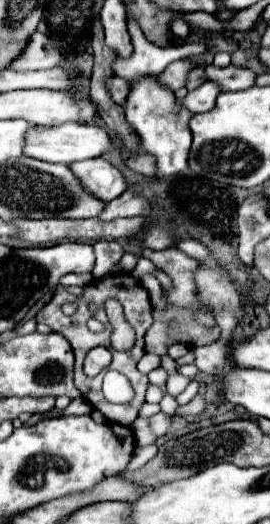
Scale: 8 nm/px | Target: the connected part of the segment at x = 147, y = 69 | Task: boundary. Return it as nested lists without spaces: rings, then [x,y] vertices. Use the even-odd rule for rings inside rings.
[[[128,19],[128,29],[132,33],[132,43],[134,43],[134,51],[128,59],[116,59],[112,63],[112,73],[120,75],[128,81],[140,77],[140,75],[160,75],[160,71],[166,69],[166,65],[170,65],[172,61],[178,59],[186,59],[192,55],[202,55],[208,51],[208,45],[204,41],[198,43],[186,43],[180,47],[168,45],[168,47],[158,47],[154,43],[150,43],[138,21],[136,19]]]

